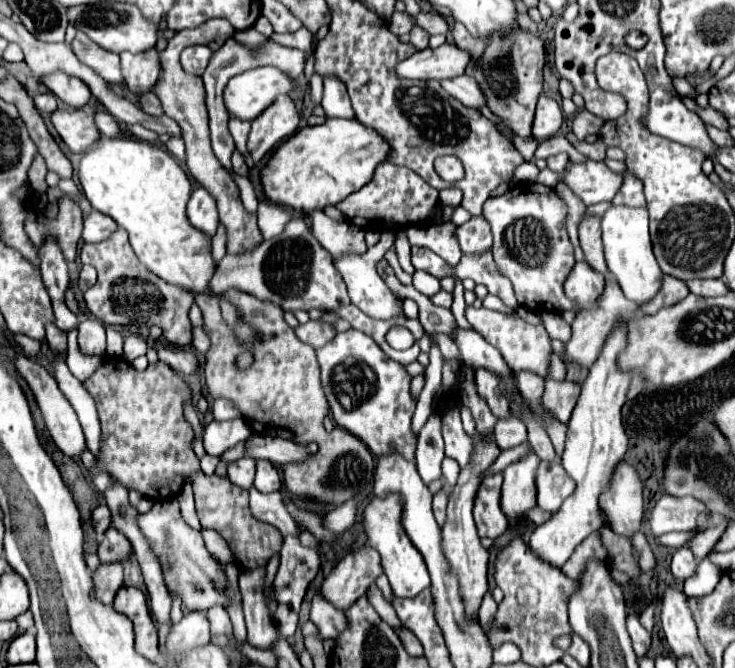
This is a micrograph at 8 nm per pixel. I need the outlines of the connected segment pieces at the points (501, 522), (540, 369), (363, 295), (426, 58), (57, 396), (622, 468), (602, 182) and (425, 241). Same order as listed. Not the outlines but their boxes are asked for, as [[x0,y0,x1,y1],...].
[[473,475,507,539],[465,307,551,375],[335,231,403,319],[397,43,471,79],[15,355,87,457],[599,461,643,539],[565,161,623,205],[407,223,461,265]]

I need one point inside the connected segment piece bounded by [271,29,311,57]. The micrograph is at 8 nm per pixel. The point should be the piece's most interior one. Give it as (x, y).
(301, 39)

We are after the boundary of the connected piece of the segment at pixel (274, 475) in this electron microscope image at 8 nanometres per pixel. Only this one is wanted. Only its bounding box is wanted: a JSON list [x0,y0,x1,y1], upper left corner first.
[255,461,281,493]

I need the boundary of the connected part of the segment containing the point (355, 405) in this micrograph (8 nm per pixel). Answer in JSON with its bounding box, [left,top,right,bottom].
[317,329,417,461]

